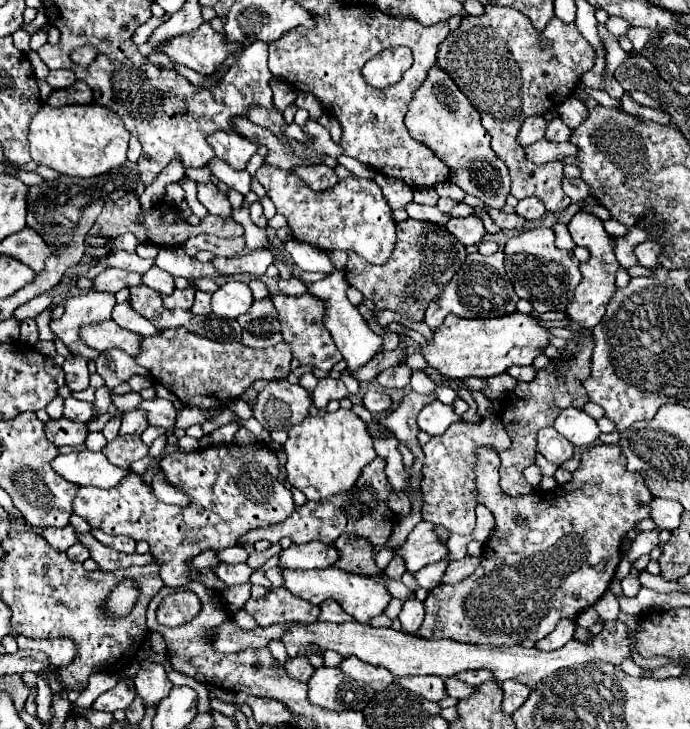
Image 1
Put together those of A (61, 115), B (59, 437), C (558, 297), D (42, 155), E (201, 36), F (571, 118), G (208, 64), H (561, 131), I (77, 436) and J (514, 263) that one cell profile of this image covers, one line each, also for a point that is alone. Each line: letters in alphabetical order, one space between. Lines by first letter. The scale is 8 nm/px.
A D
B I
C J
E G
F
H

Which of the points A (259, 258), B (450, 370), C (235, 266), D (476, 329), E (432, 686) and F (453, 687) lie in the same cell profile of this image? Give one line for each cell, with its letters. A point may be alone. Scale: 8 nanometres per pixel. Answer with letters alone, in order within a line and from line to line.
A C
B D
E
F

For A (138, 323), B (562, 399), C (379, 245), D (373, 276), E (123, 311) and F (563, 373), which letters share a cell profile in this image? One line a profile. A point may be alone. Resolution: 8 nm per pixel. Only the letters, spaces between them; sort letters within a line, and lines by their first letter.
A E
B F
C
D

